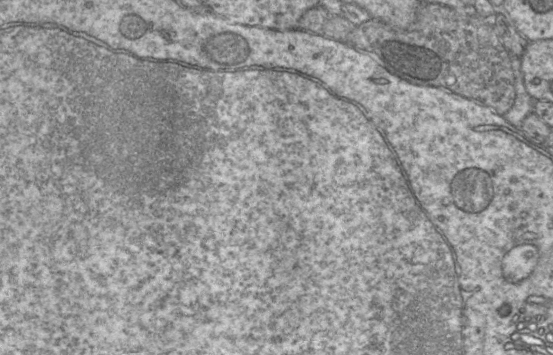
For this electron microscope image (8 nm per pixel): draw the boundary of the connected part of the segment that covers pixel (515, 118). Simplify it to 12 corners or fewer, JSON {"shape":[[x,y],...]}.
{"shape":[[511,55],[516,98],[502,117],[521,130],[534,113],[533,99],[524,85],[521,58]]}

